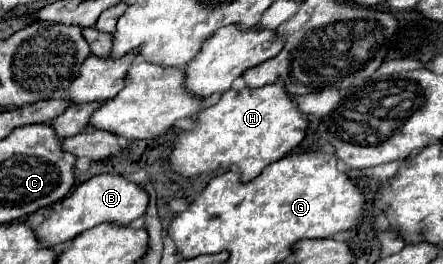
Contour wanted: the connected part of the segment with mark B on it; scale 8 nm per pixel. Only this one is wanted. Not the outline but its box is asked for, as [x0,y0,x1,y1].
[34,174,148,248]

